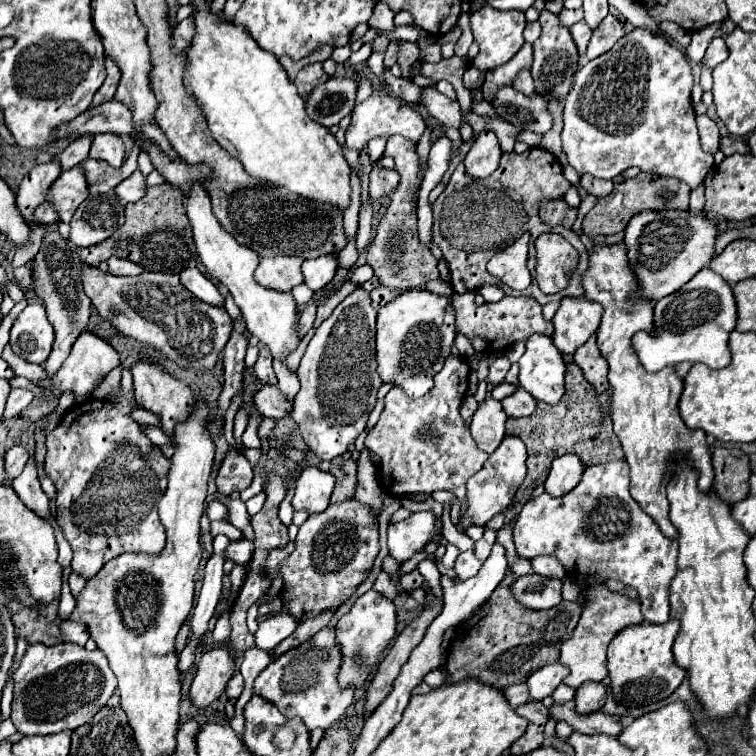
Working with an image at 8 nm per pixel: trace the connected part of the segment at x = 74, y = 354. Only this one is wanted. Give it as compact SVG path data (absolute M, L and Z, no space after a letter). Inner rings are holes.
M81 332L81 336L77 338L77 342L71 348L69 358L63 362L63 366L55 372L55 376L51 380L42 380L35 385L44 388L57 388L59 392L71 392L75 396L75 402L83 402L93 388L113 370L119 366L119 354L99 336L91 334L91 332Z

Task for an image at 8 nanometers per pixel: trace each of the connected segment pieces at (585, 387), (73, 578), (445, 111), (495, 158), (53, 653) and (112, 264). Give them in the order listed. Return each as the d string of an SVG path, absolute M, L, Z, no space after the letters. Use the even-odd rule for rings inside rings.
M569 362L567 364L567 372L565 372L565 394L563 396L585 396L581 398L581 402L577 402L579 398L573 398L573 404L571 404L571 398L567 402L567 398L559 400L557 404L545 404L541 400L537 400L537 408L533 414L525 416L525 418L509 418L507 420L507 434L513 434L513 436L519 436L525 446L527 446L527 452L529 452L529 458L527 458L527 478L525 478L525 484L519 488L513 504L507 508L507 512L494 516L485 527L495 531L500 530L504 524L507 526L509 522L515 520L515 516L521 512L521 508L525 506L525 502L529 500L535 484L537 484L537 478L545 478L549 468L551 468L551 462L563 454L573 454L573 442L585 442L585 434L591 436L591 452L583 452L583 456L579 456L579 460L589 466L589 464L597 464L597 462L609 462L609 460L615 460L615 458L623 458L623 450L621 450L621 444L613 432L613 422L611 419L611 408L609 408L609 396L613 394L613 388L607 388L605 392L597 392L593 390L595 386L589 384L581 372L581 368L575 364L575 362Z
M71 572L71 576L69 576L69 586L71 586L71 594L73 594L73 596L79 596L79 594L83 592L85 584L87 584L87 580L85 580L83 576L79 576L77 572Z
M427 86L421 90L421 98L417 102L417 106L425 106L425 110L429 112L429 116L433 116L437 122L451 126L451 128L459 128L459 122L463 118L459 104L451 102L447 96L443 96L435 86Z
M483 130L463 160L465 172L473 178L487 178L499 166L501 154L503 152L501 152L497 136L493 136L491 130Z
M61 642L55 646L29 644L19 668L13 672L13 678L15 694L11 720L25 736L77 730L107 704L117 688L117 678L111 672L105 654L99 648L89 652L73 642Z
M115 256L109 258L107 264L109 264L109 272L115 274L115 276L139 276L139 274L145 272L141 268L141 264L133 264L129 260L121 260L121 258L115 258Z

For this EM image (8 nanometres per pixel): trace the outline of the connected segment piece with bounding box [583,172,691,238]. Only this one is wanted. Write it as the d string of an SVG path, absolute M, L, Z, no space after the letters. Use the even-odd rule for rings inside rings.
M641 172L631 180L623 180L621 184L615 184L611 194L599 198L597 206L583 218L583 232L589 238L597 238L599 234L617 234L625 228L625 224L631 220L631 216L635 216L639 212L687 210L689 208L689 192L691 192L691 188L677 178L665 178L665 176Z

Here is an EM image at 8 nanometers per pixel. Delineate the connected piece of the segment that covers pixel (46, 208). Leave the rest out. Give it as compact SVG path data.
M49 202L41 204L41 206L39 206L39 208L33 212L33 218L35 218L37 222L41 222L41 224L49 224L49 222L59 220L57 212L53 212L53 206L51 206Z

